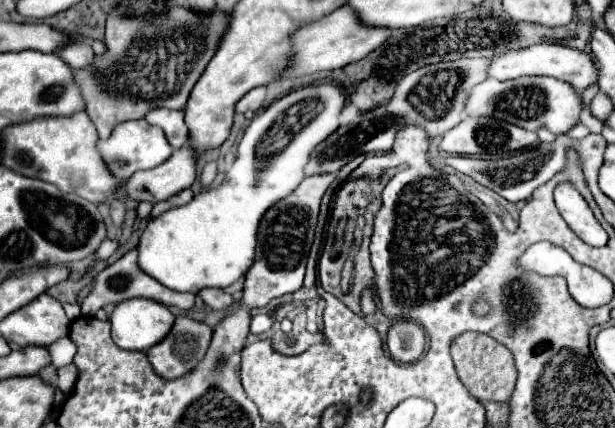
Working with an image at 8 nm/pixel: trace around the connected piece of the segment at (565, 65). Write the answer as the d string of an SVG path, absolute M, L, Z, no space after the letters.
M540 43L540 45L532 45L532 47L524 47L524 49L512 49L512 51L506 51L502 55L490 57L488 77L508 81L508 79L524 77L524 75L550 75L550 77L556 77L560 81L570 83L578 93L582 93L592 83L596 83L598 67L594 65L594 61L584 51L576 51L576 49L570 49L564 45L556 45L556 43Z

